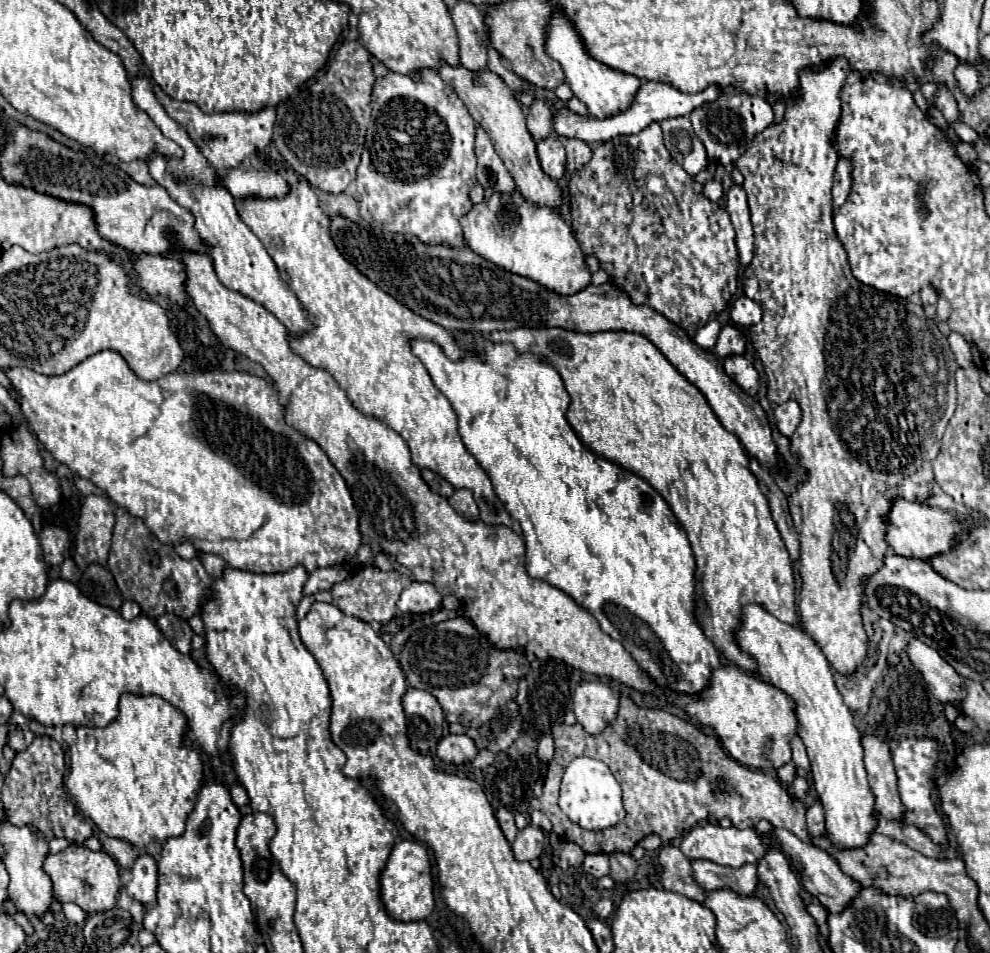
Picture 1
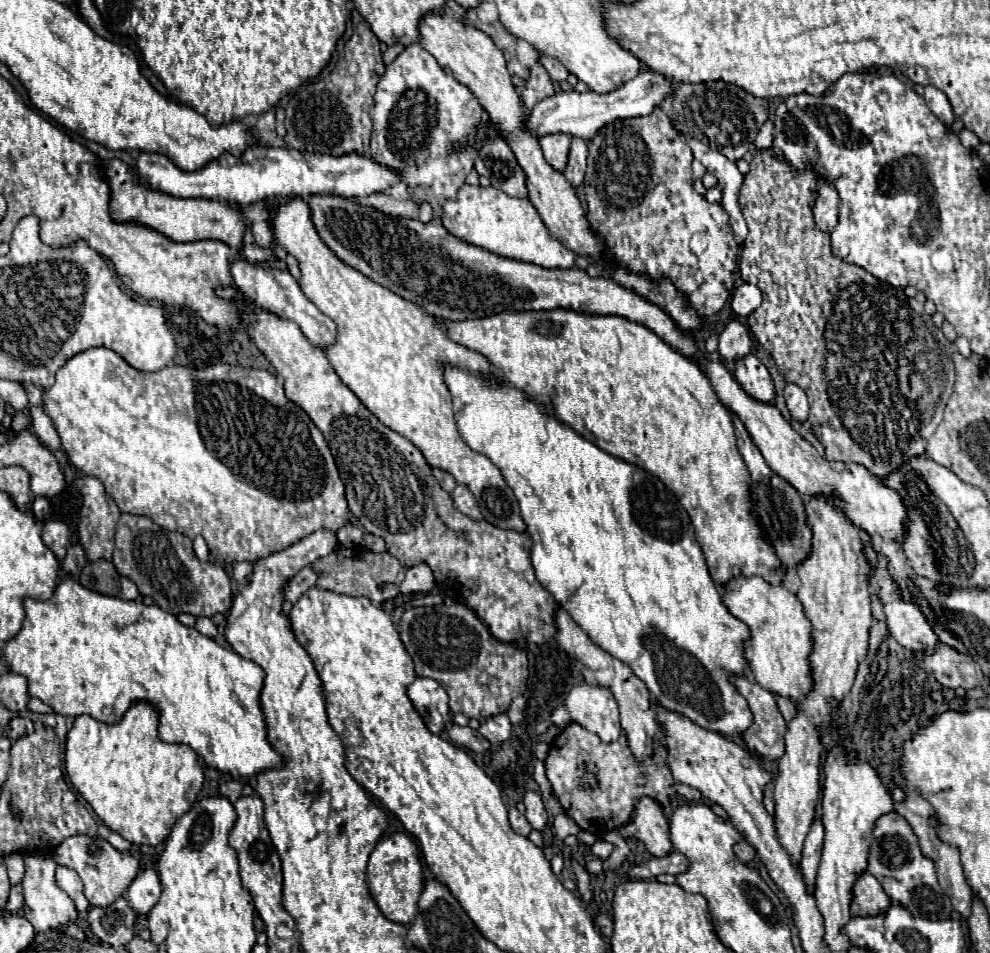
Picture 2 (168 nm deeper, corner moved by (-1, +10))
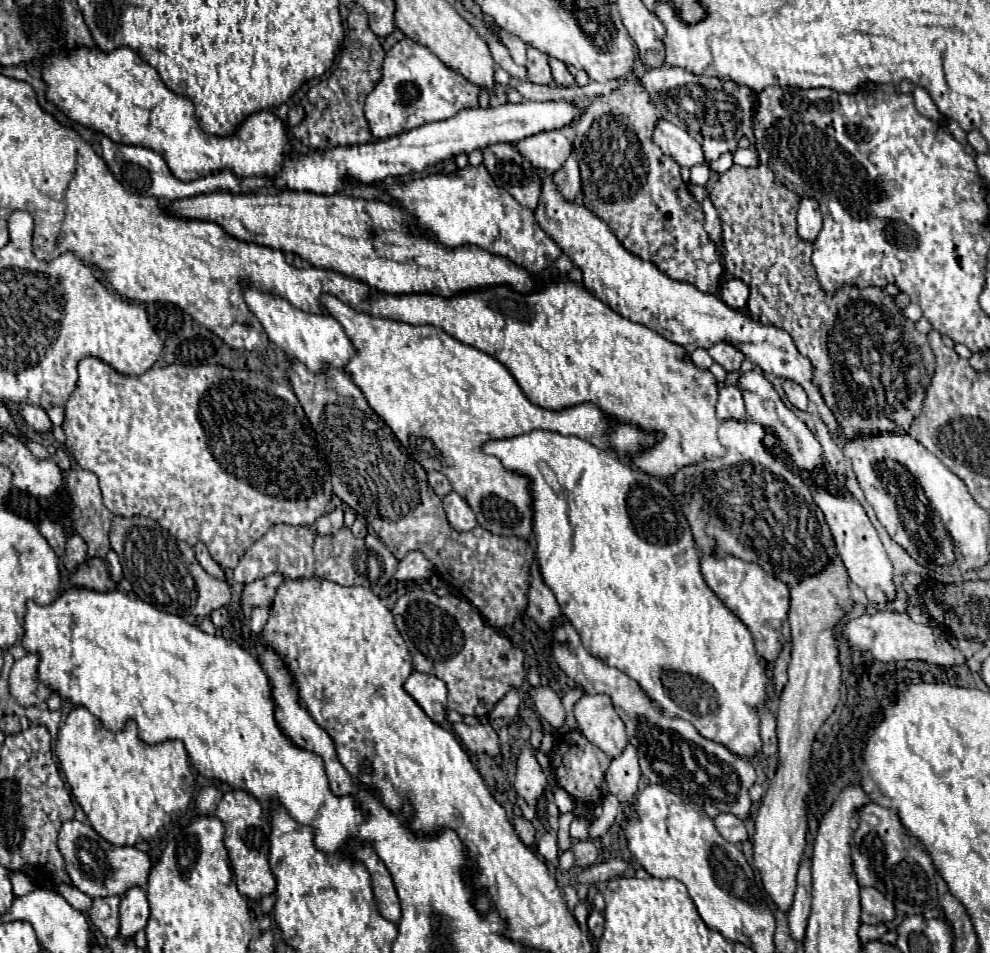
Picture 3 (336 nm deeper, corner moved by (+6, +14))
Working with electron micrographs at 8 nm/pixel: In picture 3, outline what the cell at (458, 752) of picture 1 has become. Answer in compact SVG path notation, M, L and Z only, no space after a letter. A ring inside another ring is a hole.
M454 723L454 733L460 737L462 745L472 753L488 753L496 755L500 751L498 747L498 735L494 733L492 725L466 725L466 723Z

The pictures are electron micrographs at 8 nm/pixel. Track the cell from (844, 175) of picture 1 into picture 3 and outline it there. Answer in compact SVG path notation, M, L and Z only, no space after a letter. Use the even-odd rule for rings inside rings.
M804 197L800 201L800 209L798 209L798 235L802 239L814 241L822 229L822 211L816 199L812 197Z

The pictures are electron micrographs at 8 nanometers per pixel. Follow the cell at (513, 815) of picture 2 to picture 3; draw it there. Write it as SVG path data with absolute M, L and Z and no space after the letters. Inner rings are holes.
M514 817L514 819L512 819L512 825L514 825L518 837L520 837L526 845L532 845L532 841L534 841L534 827L532 827L532 823L526 821L524 817Z

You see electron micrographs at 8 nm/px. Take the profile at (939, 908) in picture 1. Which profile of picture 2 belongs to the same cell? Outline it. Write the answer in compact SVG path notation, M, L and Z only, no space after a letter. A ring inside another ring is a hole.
M891 811L877 819L873 827L873 841L869 847L867 871L883 885L893 905L903 905L913 915L915 915L915 905L917 905L917 911L923 919L931 919L931 921L949 919L953 909L951 909L949 897L945 897L937 881L935 863L923 855L919 839L915 837L911 825L899 813Z

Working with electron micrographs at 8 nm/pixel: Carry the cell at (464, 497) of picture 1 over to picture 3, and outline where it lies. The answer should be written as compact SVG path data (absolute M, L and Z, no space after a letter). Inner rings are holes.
M450 491L446 497L442 497L442 503L448 515L448 521L456 531L470 531L478 525L474 511L456 491Z

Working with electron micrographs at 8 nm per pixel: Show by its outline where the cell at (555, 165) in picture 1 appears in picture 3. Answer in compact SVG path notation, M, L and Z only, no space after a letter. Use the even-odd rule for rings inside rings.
M546 131L534 137L526 137L526 141L518 141L516 149L526 157L536 169L546 173L558 171L568 159L572 147L562 131Z

